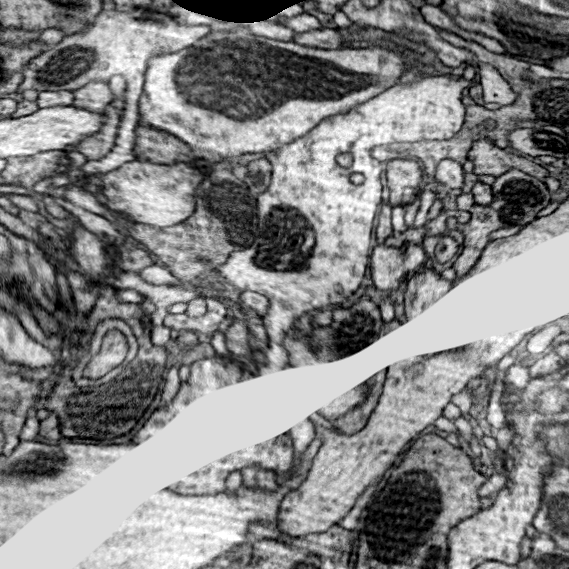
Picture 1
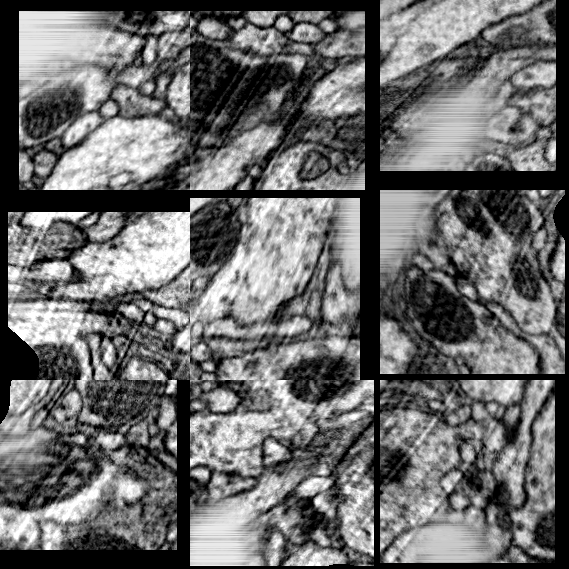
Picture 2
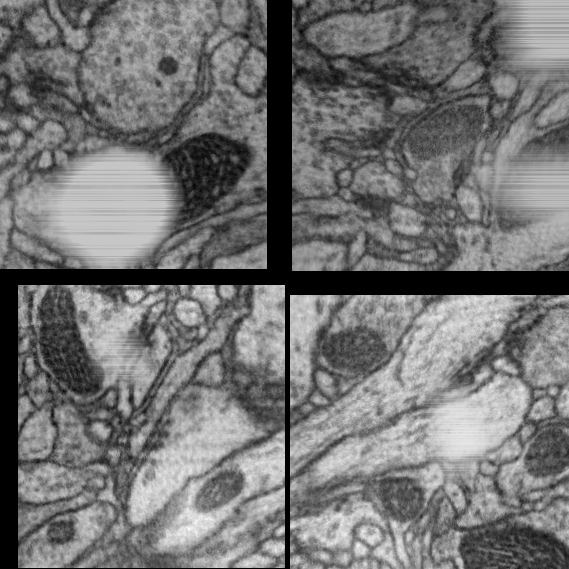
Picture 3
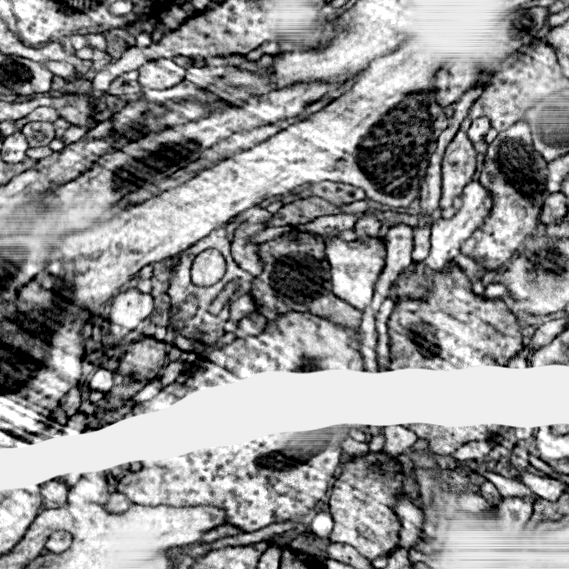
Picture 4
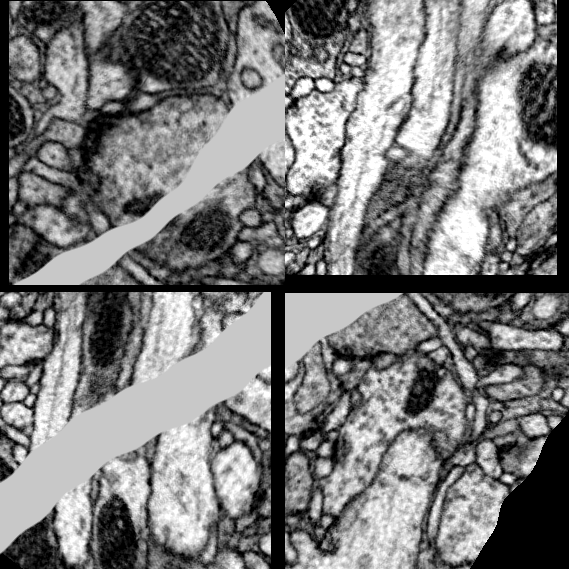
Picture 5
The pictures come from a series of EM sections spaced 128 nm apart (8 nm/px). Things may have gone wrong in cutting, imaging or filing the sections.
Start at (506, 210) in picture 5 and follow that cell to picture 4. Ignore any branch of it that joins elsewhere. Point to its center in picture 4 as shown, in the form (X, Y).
(331, 191)

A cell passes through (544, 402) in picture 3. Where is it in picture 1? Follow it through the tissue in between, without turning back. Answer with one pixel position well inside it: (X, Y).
(28, 108)

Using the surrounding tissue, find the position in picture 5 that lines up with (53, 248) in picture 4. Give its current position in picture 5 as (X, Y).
(138, 484)

